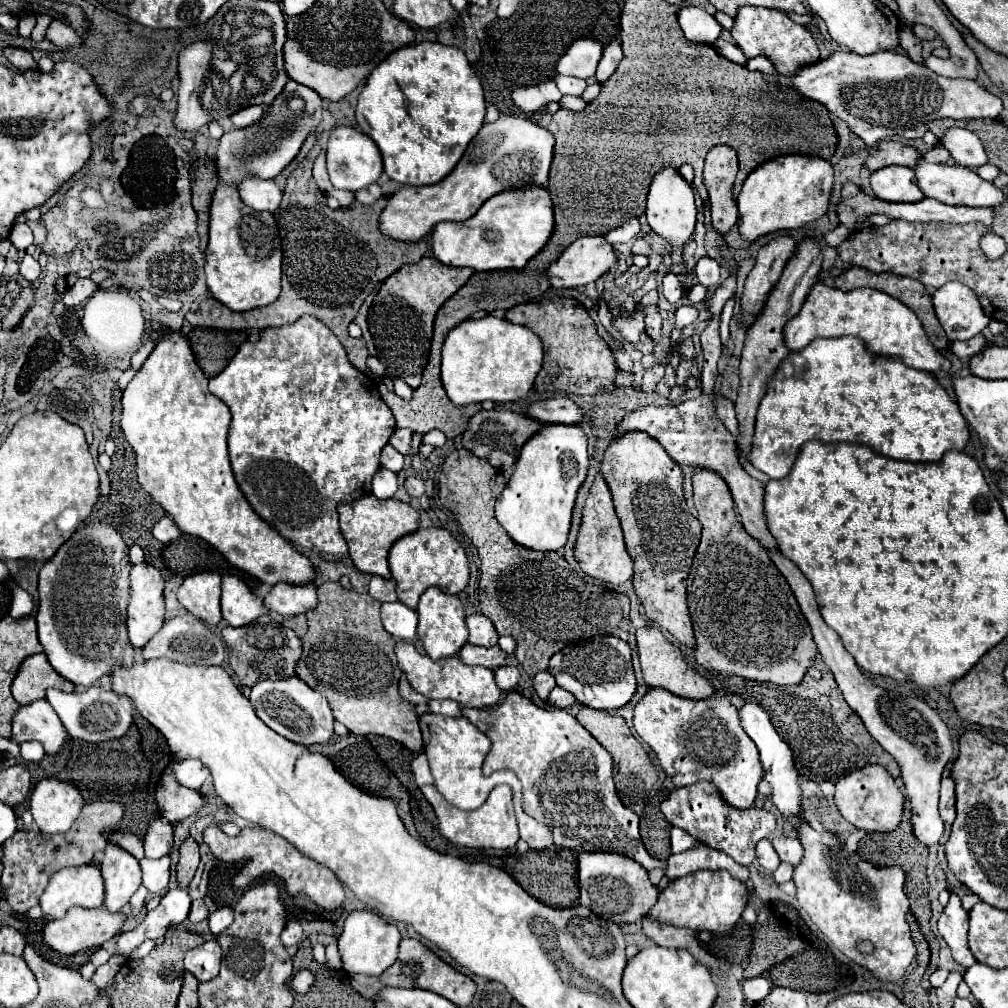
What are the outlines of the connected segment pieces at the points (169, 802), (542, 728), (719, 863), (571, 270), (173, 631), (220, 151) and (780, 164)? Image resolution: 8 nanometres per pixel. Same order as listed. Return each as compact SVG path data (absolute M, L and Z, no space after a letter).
M166 768L158 788L156 788L156 804L160 808L160 814L170 822L176 824L182 818L194 814L202 808L202 796L196 790L188 790L184 786L178 786L174 782L174 774L170 768Z
M516 690L508 692L506 700L500 706L482 708L482 710L468 708L462 714L470 718L470 722L492 740L492 750L488 752L484 760L482 772L492 774L498 768L512 770L520 778L524 788L524 800L522 800L524 812L552 828L556 846L572 848L578 852L606 850L606 852L616 852L616 854L634 858L646 870L666 868L665 861L656 860L646 852L638 832L638 816L626 806L622 806L616 794L616 788L612 782L612 756L608 754L604 746L600 746L596 738L592 738L592 734L574 716L570 716L566 710L556 710L556 708L542 710Z
M698 844L686 852L680 852L680 854L672 854L668 858L666 876L676 880L680 876L700 872L700 870L728 870L740 882L746 882L750 876L750 870L746 866L734 862L728 854L708 848L704 844Z
M602 236L578 238L570 244L560 260L548 268L552 288L578 288L596 282L606 270L616 264L614 248Z
M184 614L176 616L164 622L158 634L150 638L150 642L142 648L142 658L152 660L152 658L170 658L182 664L198 664L198 666L220 666L224 660L226 646L220 636L210 632L196 616Z
M288 80L284 90L266 108L260 122L222 134L214 158L218 180L236 188L246 176L274 180L298 156L304 140L316 132L318 124L322 122L322 112L322 98L314 90Z
M784 154L780 158L772 158L772 162L764 162L764 166L752 170L738 196L738 228L742 238L752 242L758 236L778 230L792 230L822 218L828 214L832 178L832 164L816 156Z

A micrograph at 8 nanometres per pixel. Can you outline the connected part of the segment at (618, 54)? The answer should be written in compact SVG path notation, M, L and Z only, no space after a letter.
M610 42L604 46L604 52L602 52L602 60L598 62L598 68L596 68L596 79L598 83L605 82L612 76L612 72L616 70L616 66L620 64L622 60L622 46L620 42Z

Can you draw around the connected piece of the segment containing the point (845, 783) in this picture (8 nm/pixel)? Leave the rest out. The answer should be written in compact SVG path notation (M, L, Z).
M864 766L860 770L850 772L848 776L836 782L836 796L834 802L850 824L866 832L892 832L902 820L904 808L904 794L894 784L892 776L884 770L884 766Z

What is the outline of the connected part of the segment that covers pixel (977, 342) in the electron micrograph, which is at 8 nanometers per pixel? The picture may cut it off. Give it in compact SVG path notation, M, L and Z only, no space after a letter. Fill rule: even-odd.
M978 334L966 342L954 342L952 352L960 358L972 358L974 354L978 354L984 348L984 344L986 344L986 338L982 334Z

